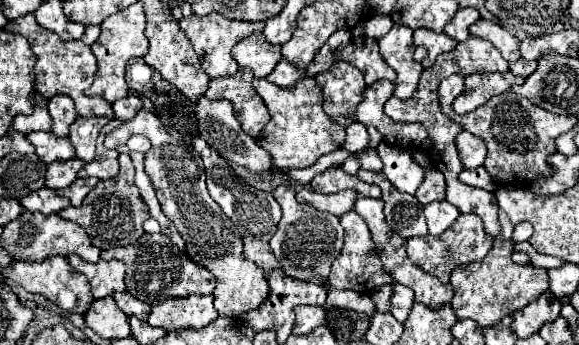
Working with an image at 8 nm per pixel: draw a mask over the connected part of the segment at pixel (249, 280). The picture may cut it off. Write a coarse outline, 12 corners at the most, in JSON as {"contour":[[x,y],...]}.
{"contour":[[139,111],[105,137],[149,137],[145,173],[187,255],[215,275],[215,309],[269,295],[235,223],[209,197],[201,157]]}

